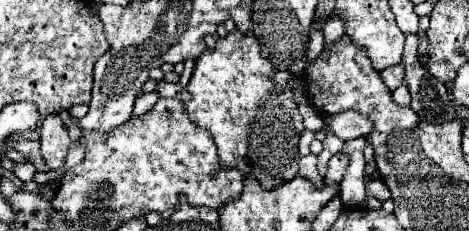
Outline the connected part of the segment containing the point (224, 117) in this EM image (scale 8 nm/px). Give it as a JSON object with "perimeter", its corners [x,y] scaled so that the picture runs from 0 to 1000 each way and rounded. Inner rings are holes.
{"perimeter":[[[486,139],[461,199],[414,277],[401,355],[409,424],[392,450],[401,511],[439,554],[465,632],[473,727],[507,727],[525,762],[550,771],[563,814],[584,814],[635,753],[635,606],[648,571],[644,502],[623,398],[623,312],[588,303],[559,242],[537,139]]]}

